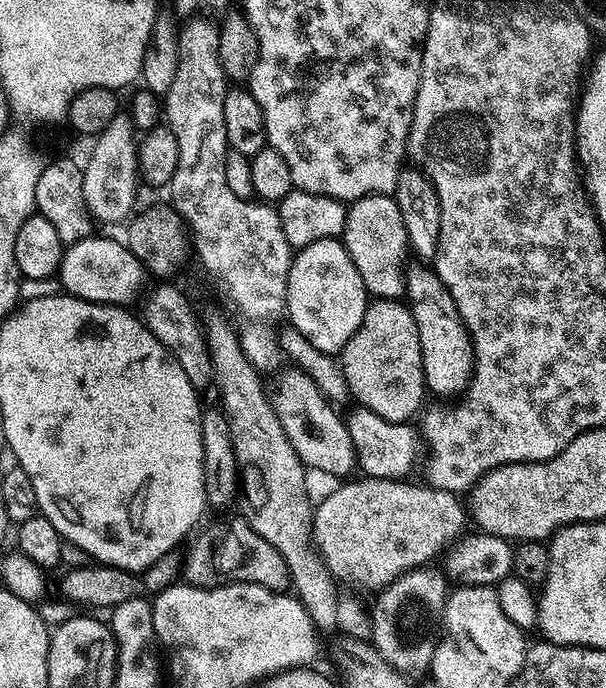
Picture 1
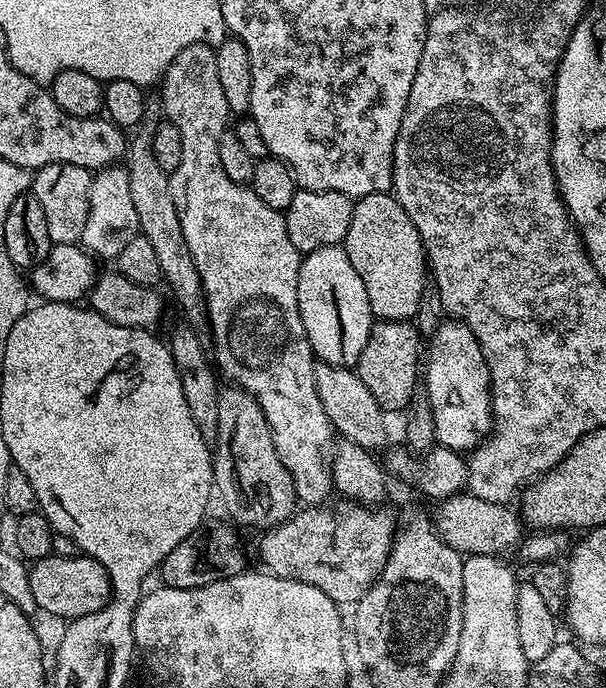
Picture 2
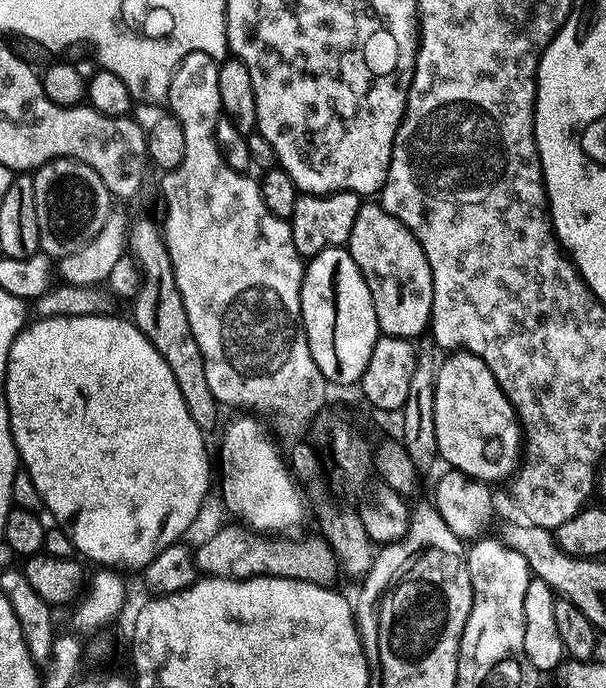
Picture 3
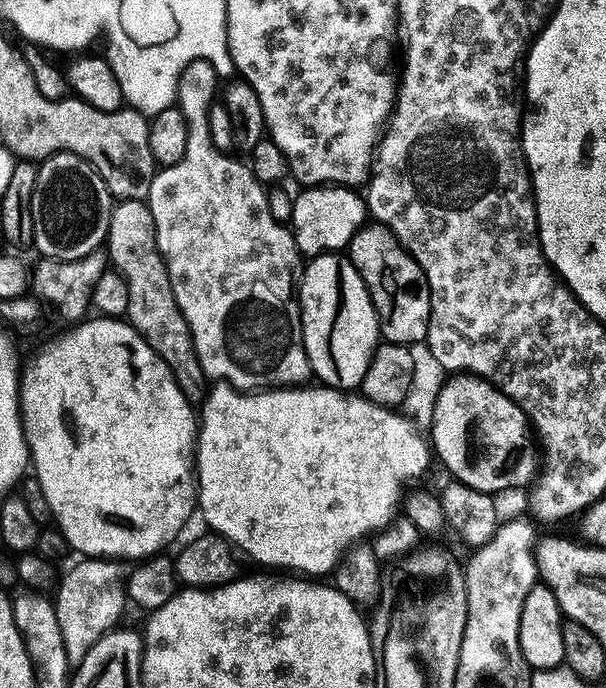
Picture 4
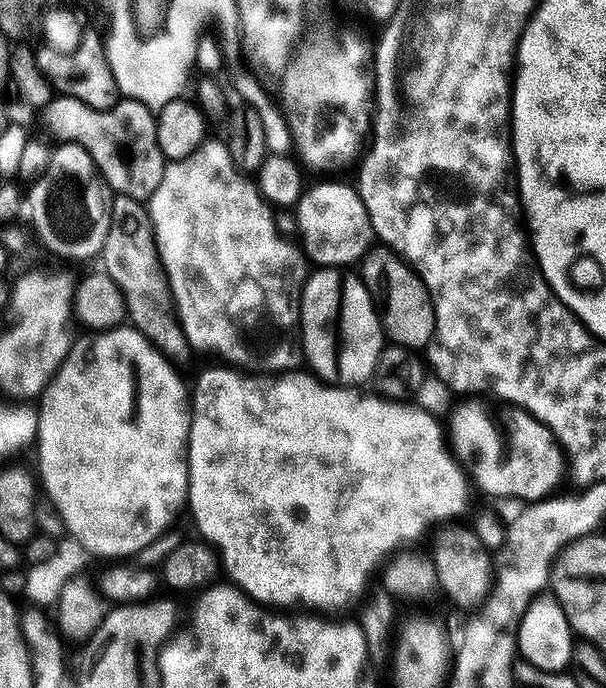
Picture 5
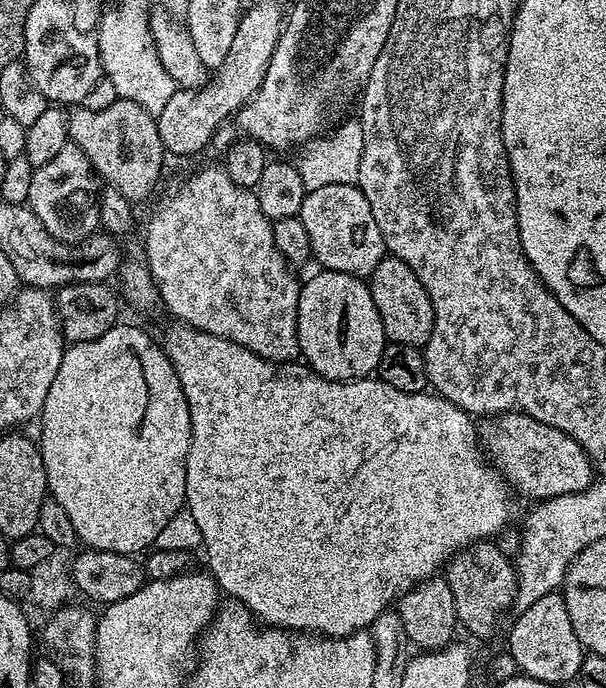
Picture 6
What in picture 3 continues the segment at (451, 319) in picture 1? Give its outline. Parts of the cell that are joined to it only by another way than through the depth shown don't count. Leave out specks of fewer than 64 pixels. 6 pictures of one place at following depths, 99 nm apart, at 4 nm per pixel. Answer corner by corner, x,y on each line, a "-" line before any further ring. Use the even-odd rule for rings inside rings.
452,350
443,357
434,390
434,434
437,436
439,459
445,460
449,469
472,476
475,480
493,482
504,477
507,479
518,467
522,433
516,411
498,386
490,366
486,366
484,359
473,352

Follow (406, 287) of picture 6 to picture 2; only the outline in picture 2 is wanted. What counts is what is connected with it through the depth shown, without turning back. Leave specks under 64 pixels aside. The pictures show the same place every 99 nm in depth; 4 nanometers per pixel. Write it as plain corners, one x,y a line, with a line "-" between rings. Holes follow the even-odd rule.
392,192
366,194
353,203
350,230
346,230
342,247
366,286
373,317
377,321
411,321
426,283
426,253
410,214

